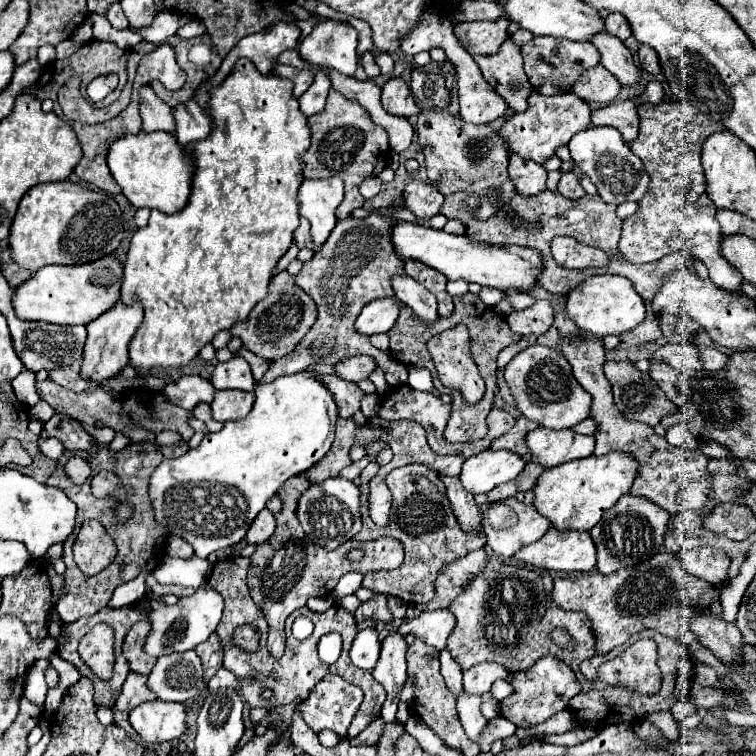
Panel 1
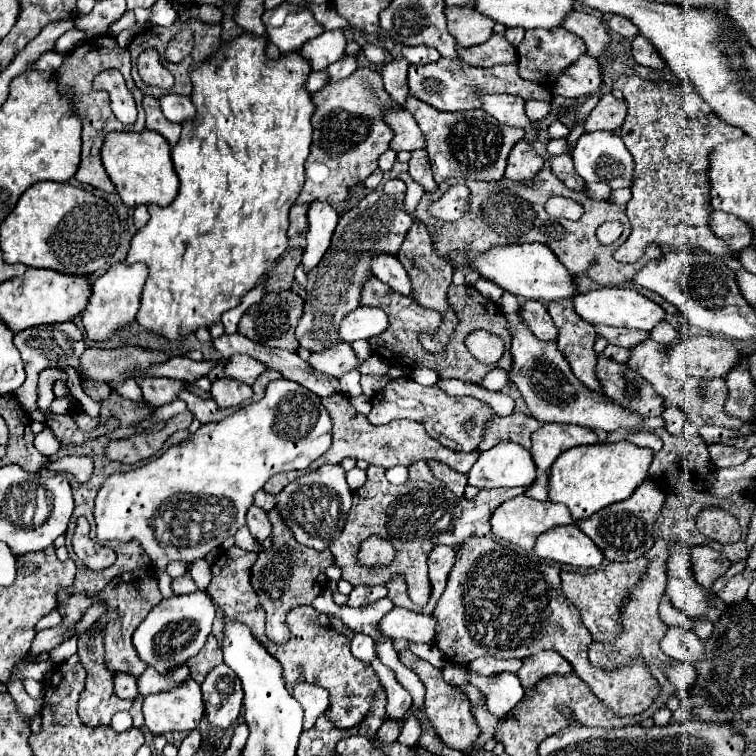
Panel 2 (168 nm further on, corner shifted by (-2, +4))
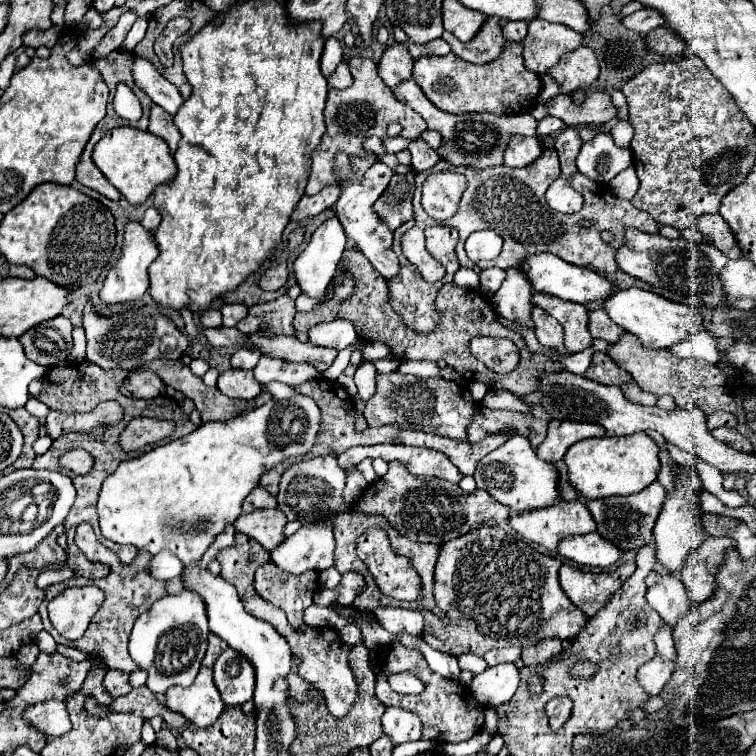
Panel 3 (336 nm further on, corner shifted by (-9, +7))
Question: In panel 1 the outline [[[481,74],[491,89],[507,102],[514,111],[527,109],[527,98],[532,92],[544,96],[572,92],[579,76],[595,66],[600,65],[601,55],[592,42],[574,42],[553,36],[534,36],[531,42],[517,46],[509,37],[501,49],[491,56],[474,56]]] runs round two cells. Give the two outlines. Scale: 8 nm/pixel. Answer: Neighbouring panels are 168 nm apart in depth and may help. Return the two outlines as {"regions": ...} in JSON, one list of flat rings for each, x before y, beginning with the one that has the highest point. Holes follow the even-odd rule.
{"regions":[[[534,36,531,42,527,42,521,48,524,61,524,72,529,78,534,92,544,96,554,94,566,94,572,92,575,81,579,76,595,66,600,65,601,55,592,42,574,42,553,36]],[[509,37,501,49,491,56,474,56,481,74,491,89,514,111,527,109,527,98,534,92,524,72,521,48]]]}

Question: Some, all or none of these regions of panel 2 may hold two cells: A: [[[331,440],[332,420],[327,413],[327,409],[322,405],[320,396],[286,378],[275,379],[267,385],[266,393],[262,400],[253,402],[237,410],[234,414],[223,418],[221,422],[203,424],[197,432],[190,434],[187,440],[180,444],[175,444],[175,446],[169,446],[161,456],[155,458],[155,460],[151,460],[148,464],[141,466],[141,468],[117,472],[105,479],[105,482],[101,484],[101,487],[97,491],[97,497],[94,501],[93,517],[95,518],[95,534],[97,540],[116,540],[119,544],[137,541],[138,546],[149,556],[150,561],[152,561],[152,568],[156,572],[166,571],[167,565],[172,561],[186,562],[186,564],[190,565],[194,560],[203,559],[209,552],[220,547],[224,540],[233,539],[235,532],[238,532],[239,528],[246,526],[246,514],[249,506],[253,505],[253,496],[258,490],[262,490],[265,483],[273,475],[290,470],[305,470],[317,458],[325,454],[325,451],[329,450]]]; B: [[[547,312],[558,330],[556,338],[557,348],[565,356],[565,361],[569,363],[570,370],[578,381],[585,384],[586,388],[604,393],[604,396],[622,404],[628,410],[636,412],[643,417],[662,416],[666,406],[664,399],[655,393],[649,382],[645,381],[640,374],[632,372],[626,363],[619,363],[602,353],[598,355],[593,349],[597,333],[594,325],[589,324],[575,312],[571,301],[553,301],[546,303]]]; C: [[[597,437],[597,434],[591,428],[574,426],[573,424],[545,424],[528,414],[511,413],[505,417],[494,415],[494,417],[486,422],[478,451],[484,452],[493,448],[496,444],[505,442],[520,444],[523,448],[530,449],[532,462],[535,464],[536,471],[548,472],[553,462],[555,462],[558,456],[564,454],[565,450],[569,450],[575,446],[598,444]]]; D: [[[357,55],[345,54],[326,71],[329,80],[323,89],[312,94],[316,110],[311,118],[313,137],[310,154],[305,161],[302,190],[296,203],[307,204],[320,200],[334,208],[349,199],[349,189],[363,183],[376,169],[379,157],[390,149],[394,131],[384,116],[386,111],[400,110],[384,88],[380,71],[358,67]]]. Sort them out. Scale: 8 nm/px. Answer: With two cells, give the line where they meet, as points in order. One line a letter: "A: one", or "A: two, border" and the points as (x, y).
A: one
B: two, border (598, 355), (593, 366), (593, 372), (602, 392)
C: two, border (543, 423), (531, 435), (530, 449)
D: two, border (358, 67), (346, 77), (328, 82)

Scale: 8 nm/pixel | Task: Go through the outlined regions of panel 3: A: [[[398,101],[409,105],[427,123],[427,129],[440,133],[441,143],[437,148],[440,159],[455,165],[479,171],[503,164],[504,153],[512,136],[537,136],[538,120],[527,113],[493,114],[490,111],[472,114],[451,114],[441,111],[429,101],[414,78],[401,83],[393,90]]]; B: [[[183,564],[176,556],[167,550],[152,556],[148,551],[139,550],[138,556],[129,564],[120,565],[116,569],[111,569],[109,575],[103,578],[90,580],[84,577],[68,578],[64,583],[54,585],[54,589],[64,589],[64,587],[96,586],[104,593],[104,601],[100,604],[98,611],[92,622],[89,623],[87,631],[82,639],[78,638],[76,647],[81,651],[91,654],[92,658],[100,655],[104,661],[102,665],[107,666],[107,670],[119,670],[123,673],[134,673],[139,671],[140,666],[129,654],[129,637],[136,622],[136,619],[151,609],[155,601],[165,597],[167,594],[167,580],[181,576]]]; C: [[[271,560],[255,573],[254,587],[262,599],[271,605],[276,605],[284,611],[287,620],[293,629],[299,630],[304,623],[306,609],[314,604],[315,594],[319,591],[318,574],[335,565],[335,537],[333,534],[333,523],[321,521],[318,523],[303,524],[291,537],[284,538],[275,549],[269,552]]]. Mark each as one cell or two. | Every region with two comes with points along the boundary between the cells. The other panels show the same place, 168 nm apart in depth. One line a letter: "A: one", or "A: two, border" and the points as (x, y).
A: one
B: two, border (152, 556), (147, 569), (156, 578), (166, 580)
C: two, border (271, 560), (286, 573), (297, 574), (308, 569), (315, 569), (318, 572)

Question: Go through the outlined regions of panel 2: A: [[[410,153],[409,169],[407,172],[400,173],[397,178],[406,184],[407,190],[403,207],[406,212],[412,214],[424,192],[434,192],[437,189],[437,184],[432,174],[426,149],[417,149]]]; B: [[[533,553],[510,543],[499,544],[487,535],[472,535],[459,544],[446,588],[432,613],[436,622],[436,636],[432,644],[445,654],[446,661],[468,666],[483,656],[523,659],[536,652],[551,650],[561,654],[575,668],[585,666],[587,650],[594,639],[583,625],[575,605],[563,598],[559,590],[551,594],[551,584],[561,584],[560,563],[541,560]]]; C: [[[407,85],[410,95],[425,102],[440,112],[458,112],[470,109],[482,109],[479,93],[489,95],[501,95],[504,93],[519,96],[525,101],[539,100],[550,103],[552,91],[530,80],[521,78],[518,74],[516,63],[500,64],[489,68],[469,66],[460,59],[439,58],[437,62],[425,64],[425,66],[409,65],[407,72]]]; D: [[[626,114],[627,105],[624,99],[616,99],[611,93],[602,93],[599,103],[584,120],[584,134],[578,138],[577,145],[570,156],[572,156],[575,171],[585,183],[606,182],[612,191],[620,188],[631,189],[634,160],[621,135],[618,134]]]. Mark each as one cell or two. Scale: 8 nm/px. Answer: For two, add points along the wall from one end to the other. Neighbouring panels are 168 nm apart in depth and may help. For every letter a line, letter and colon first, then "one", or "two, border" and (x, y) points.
A: two, border (407, 171), (416, 181), (425, 190)
B: one
C: one
D: two, border (584, 133), (598, 130), (608, 130), (617, 133)

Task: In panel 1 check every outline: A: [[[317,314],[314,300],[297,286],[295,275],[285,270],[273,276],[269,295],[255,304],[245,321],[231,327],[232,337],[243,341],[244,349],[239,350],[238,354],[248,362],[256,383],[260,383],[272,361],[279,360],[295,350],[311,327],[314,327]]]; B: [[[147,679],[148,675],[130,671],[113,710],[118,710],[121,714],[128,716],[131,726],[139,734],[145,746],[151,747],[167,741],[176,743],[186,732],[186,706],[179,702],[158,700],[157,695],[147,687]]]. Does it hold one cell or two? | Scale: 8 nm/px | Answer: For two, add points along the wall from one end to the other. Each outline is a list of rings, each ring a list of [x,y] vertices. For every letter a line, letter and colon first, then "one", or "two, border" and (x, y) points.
A: two, border (244, 349), (246, 348), (252, 353), (271, 361)
B: two, border (156, 699), (143, 702), (126, 714)

